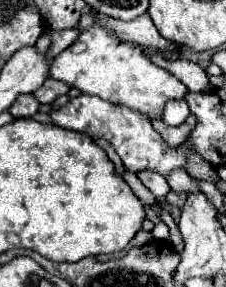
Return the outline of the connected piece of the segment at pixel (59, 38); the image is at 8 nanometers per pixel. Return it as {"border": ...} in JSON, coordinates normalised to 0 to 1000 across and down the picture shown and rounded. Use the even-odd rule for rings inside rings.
{"border":[[[296,101],[296,108],[261,108],[261,115],[235,115],[226,122],[235,143],[226,143],[226,185],[217,185],[217,206],[235,206],[243,192],[261,192],[261,178],[279,178],[288,164],[305,164],[341,129],[350,129],[350,101]]]}

